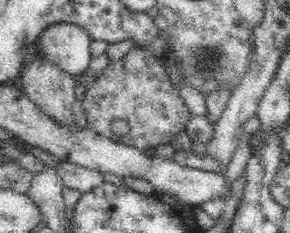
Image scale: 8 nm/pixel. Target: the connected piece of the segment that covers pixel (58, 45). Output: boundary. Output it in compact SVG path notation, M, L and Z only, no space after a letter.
M72 22L55 23L39 36L35 52L44 52L53 63L69 74L81 74L91 62L89 32Z

